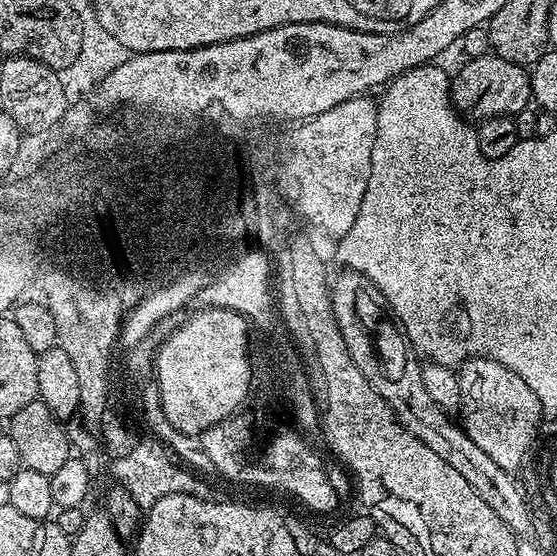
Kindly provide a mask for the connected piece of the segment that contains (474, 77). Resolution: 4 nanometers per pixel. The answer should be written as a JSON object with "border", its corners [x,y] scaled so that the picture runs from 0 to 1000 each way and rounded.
{"border":[[[887,94],[860,104],[838,104],[833,119],[810,140],[810,180],[826,205],[846,216],[869,216],[885,210],[923,209],[955,189],[953,137],[944,119],[930,119],[914,108],[896,104]]]}

